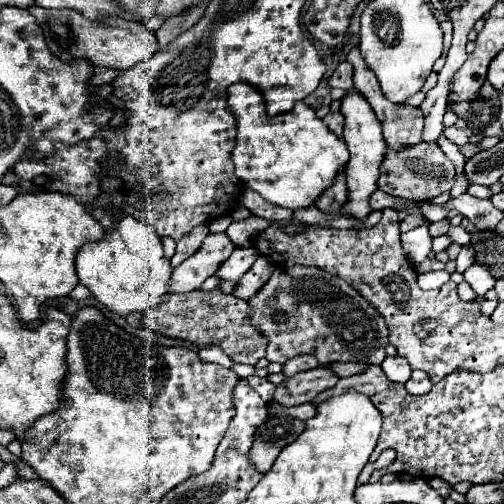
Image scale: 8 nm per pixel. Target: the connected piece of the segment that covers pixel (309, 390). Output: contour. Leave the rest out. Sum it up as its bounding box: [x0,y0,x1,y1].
[273,368,337,406]

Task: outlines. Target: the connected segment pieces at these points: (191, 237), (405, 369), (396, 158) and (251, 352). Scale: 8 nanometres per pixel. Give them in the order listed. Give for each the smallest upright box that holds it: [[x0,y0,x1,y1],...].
[[171,224,209,266],[381,356,411,382],[377,142,455,202],[143,290,263,366]]

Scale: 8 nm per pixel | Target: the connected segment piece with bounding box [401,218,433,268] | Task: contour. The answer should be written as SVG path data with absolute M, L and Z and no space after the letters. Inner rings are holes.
M425 218L427 224L421 224L417 226L415 230L409 230L407 234L401 234L401 244L403 244L403 250L407 254L407 260L411 260L409 264L413 268L417 268L425 258L429 258L429 252L431 252L431 234L429 234L429 220Z

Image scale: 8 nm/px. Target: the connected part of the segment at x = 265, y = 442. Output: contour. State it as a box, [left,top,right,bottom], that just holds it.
[249,418,303,472]

